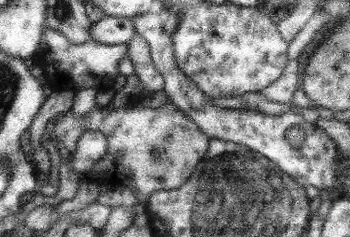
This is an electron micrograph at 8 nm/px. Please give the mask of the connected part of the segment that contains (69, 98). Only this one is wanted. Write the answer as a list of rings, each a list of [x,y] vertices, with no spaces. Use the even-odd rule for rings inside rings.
[[[52,90],[49,92],[45,105],[41,108],[41,112],[37,114],[37,118],[35,118],[35,122],[29,130],[33,151],[41,148],[49,122],[53,121],[57,114],[69,113],[75,106],[75,95],[75,91],[68,90]]]

